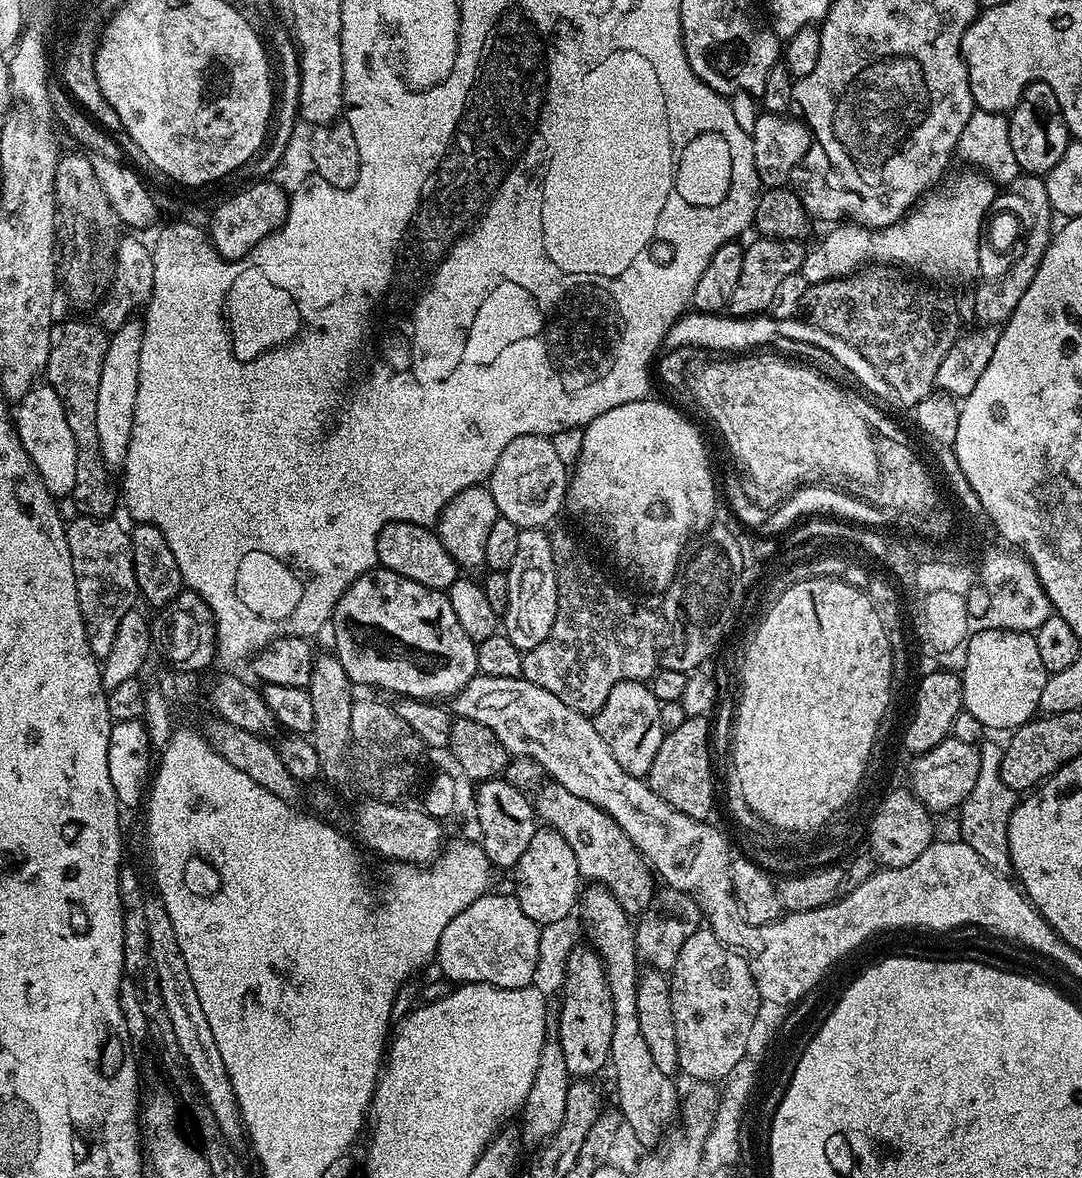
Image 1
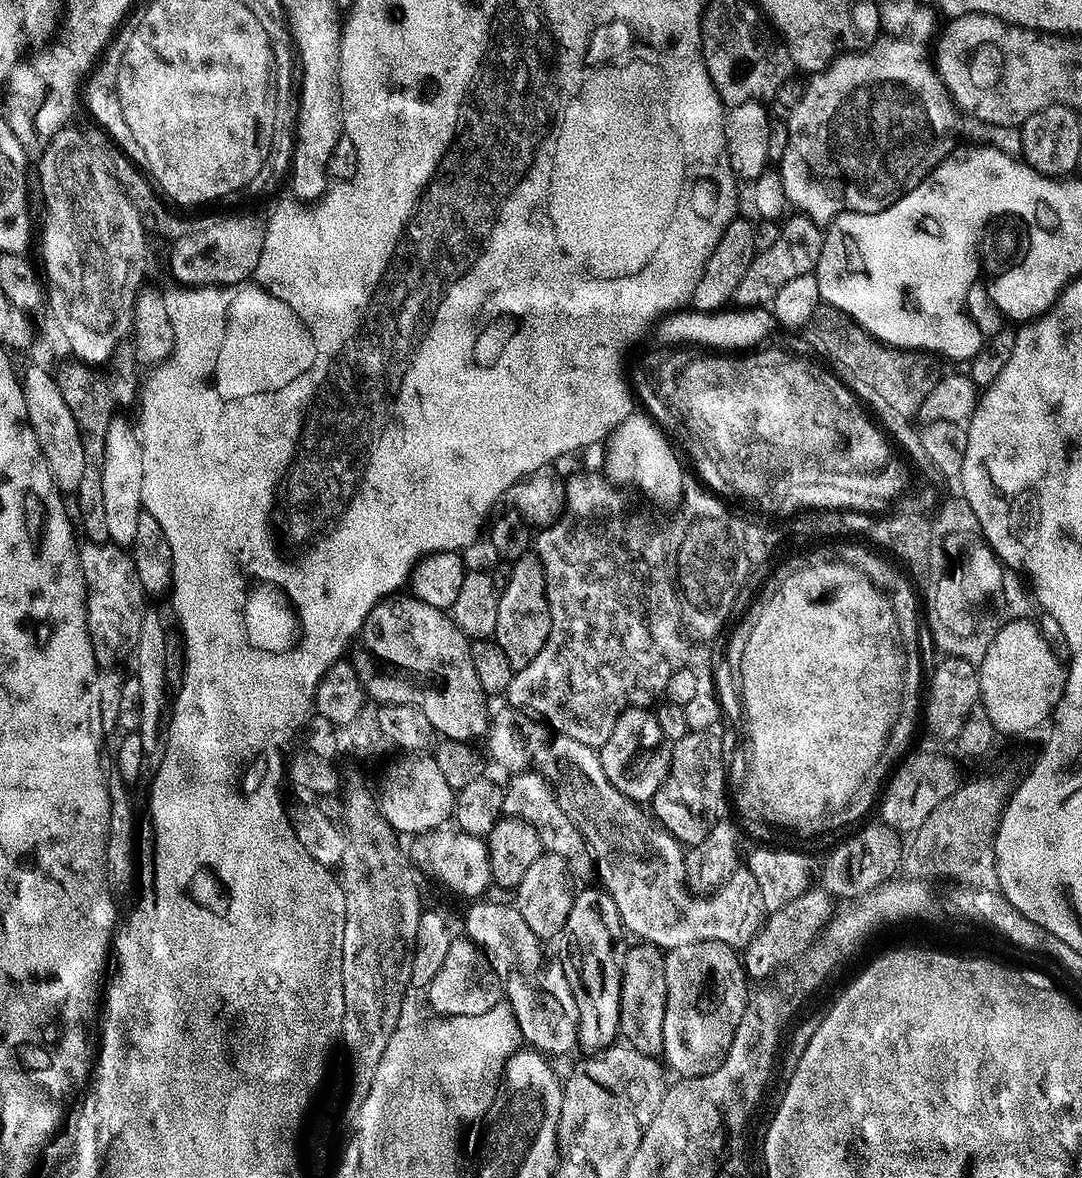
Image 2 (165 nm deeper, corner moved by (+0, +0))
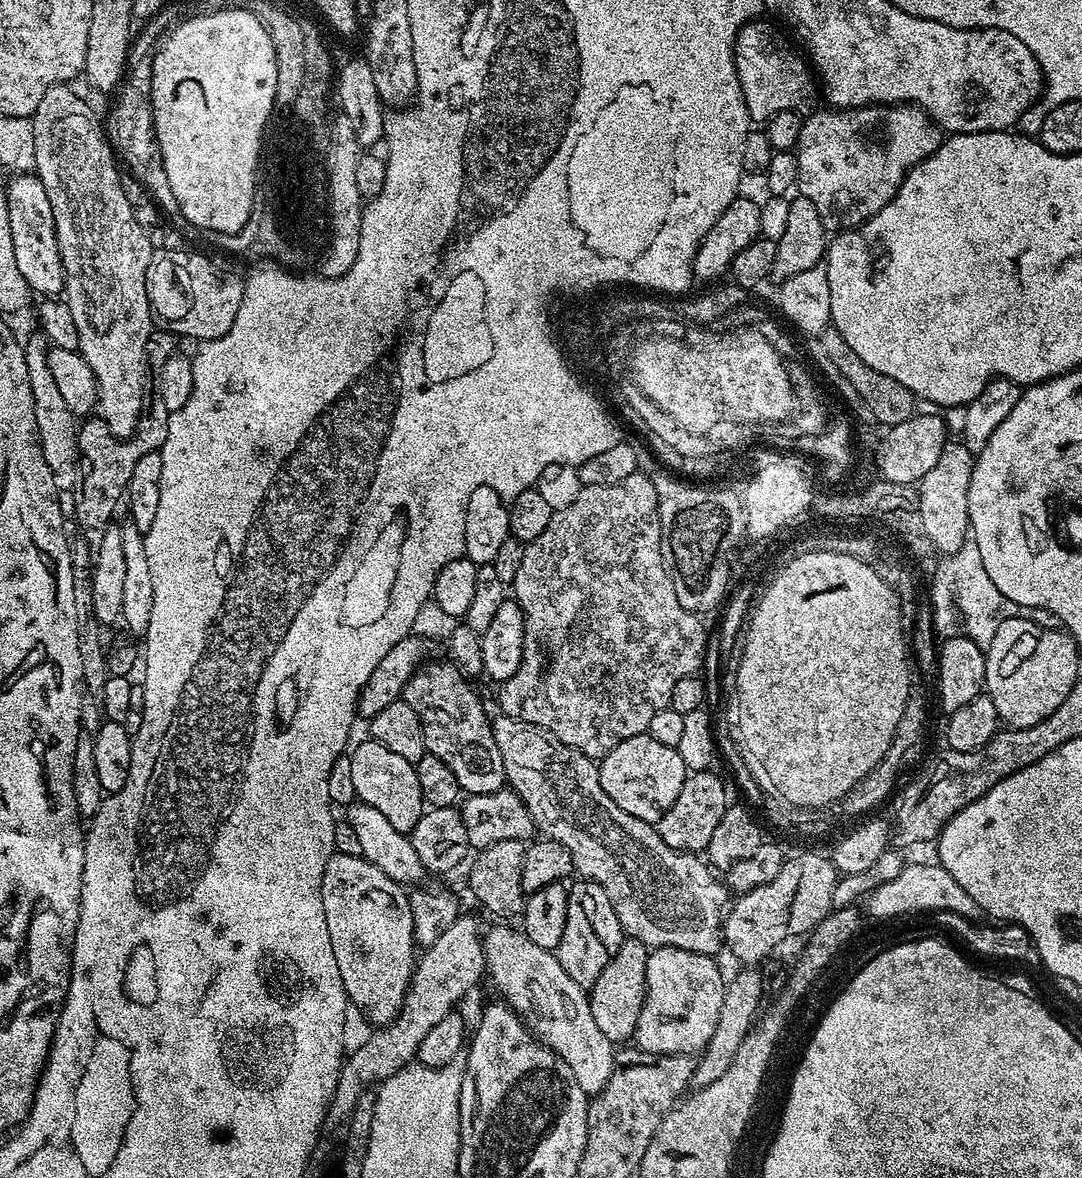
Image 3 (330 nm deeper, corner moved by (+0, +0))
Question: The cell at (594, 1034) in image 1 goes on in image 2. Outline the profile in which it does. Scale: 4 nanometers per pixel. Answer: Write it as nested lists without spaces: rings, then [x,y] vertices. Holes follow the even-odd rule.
[[[584,888],[575,893],[572,905],[570,906],[570,914],[566,918],[566,926],[562,933],[562,941],[564,940],[564,949],[560,952],[560,960],[558,960],[558,966],[564,971],[564,980],[568,983],[570,988],[570,994],[572,995],[572,1006],[574,1009],[574,1015],[576,1018],[576,1043],[582,1049],[585,1048],[585,1053],[595,1054],[603,1052],[604,1049],[609,1048],[611,1044],[617,1043],[620,1036],[620,970],[621,965],[618,963],[618,952],[612,949],[612,932],[608,929],[608,924],[604,921],[604,916],[600,913],[600,908],[596,903],[600,900],[600,896],[592,888]]]

